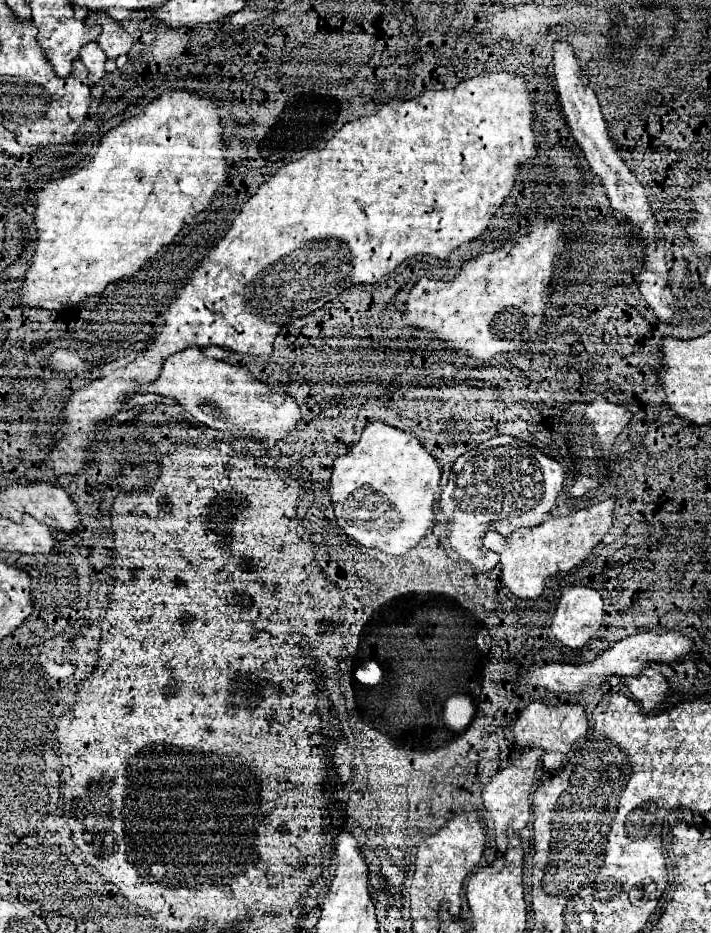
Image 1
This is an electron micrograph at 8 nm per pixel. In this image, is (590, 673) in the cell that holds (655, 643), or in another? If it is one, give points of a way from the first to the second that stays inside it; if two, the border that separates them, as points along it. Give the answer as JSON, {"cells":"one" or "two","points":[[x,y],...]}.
{"cells":"one","points":[[620,650]]}

